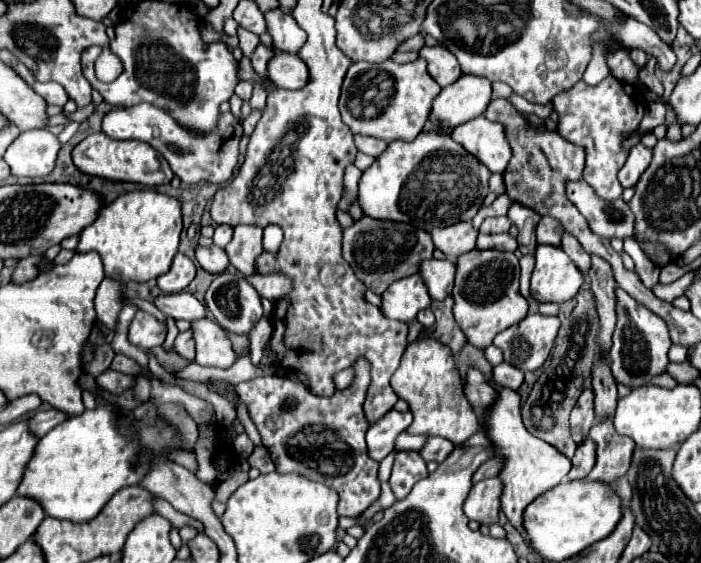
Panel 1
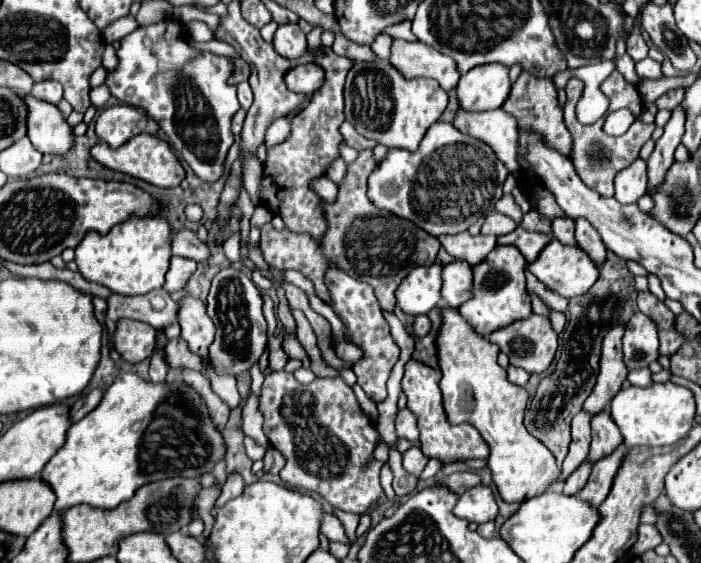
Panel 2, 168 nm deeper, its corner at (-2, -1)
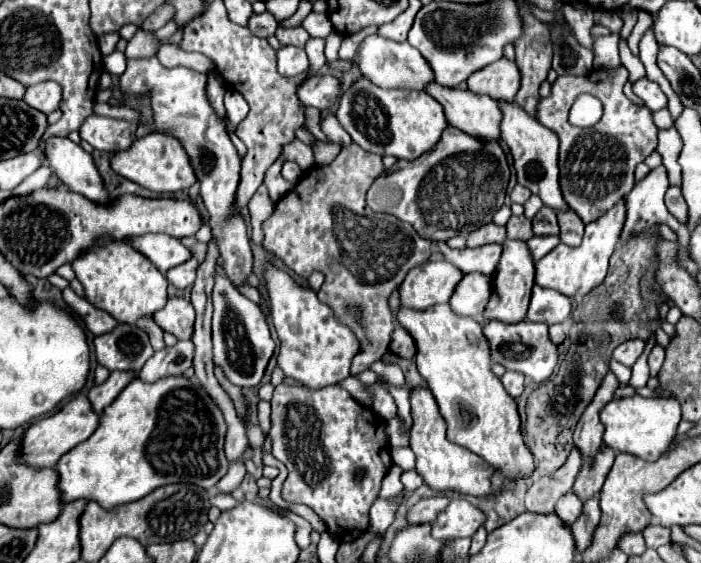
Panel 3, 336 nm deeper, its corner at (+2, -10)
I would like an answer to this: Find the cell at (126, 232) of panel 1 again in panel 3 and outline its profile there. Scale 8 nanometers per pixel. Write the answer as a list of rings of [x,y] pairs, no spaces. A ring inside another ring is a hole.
[[[107,242],[95,244],[91,250],[81,254],[73,264],[77,280],[83,284],[87,300],[101,310],[111,312],[113,318],[125,324],[135,324],[139,318],[147,314],[155,314],[167,302],[167,278],[143,256],[135,252],[131,244],[123,242]]]

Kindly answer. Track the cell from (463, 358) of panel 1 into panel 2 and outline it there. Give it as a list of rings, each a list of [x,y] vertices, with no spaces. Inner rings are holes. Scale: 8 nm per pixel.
[[[441,309],[441,329],[435,339],[437,361],[441,369],[439,387],[443,391],[443,405],[451,425],[471,423],[491,449],[487,459],[501,497],[507,503],[525,501],[541,495],[559,477],[555,457],[543,443],[539,443],[523,425],[527,409],[527,391],[507,381],[507,373],[497,363],[499,347],[487,337],[479,335],[457,309]]]

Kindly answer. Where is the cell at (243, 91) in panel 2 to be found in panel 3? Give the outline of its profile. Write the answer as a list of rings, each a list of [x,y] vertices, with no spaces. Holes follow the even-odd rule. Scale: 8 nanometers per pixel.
[[[227,90],[227,94],[225,94],[225,110],[227,110],[229,124],[237,126],[241,120],[245,120],[245,116],[249,112],[249,104],[245,102],[245,98],[239,92]]]

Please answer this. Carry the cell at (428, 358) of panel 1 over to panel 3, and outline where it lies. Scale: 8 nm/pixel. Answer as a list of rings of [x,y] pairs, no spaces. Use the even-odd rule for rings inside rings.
[[[423,386],[413,388],[409,392],[409,402],[411,402],[411,418],[413,418],[409,446],[417,456],[417,474],[425,480],[425,484],[439,492],[457,490],[457,492],[473,494],[473,496],[489,496],[491,494],[489,478],[491,474],[495,474],[495,470],[489,464],[485,468],[485,460],[481,456],[445,438],[445,420],[439,414],[437,402],[431,390]]]

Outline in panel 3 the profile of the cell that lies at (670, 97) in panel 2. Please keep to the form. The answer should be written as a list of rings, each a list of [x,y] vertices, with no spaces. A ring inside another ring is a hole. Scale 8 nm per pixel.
[[[667,108],[659,110],[653,114],[653,122],[659,126],[659,128],[671,128],[673,126],[673,118],[671,118],[671,112]]]

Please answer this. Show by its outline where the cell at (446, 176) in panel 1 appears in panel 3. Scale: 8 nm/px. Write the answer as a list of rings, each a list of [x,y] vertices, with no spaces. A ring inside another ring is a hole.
[[[449,126],[435,148],[411,162],[397,160],[391,170],[379,176],[367,192],[367,204],[373,212],[393,214],[409,222],[429,242],[449,240],[459,234],[467,236],[493,220],[493,214],[505,202],[509,174],[511,170],[499,144],[471,138]]]

